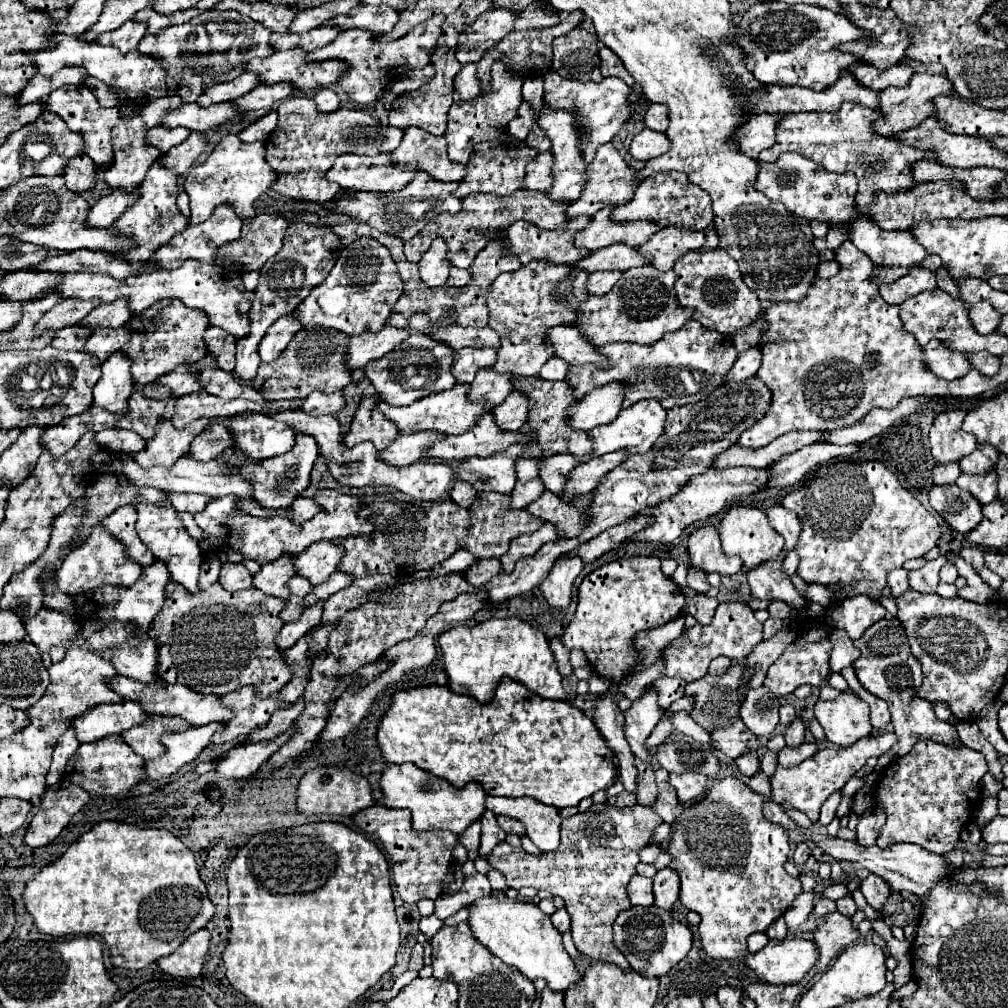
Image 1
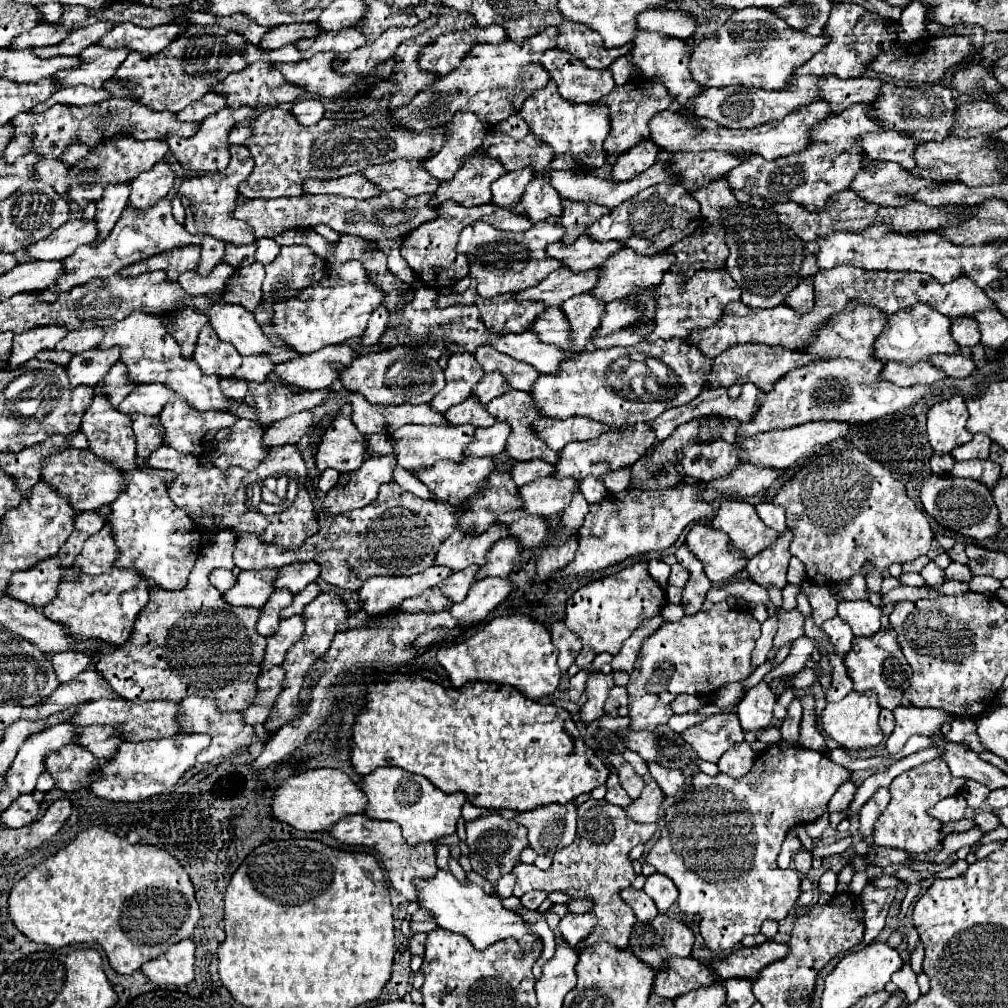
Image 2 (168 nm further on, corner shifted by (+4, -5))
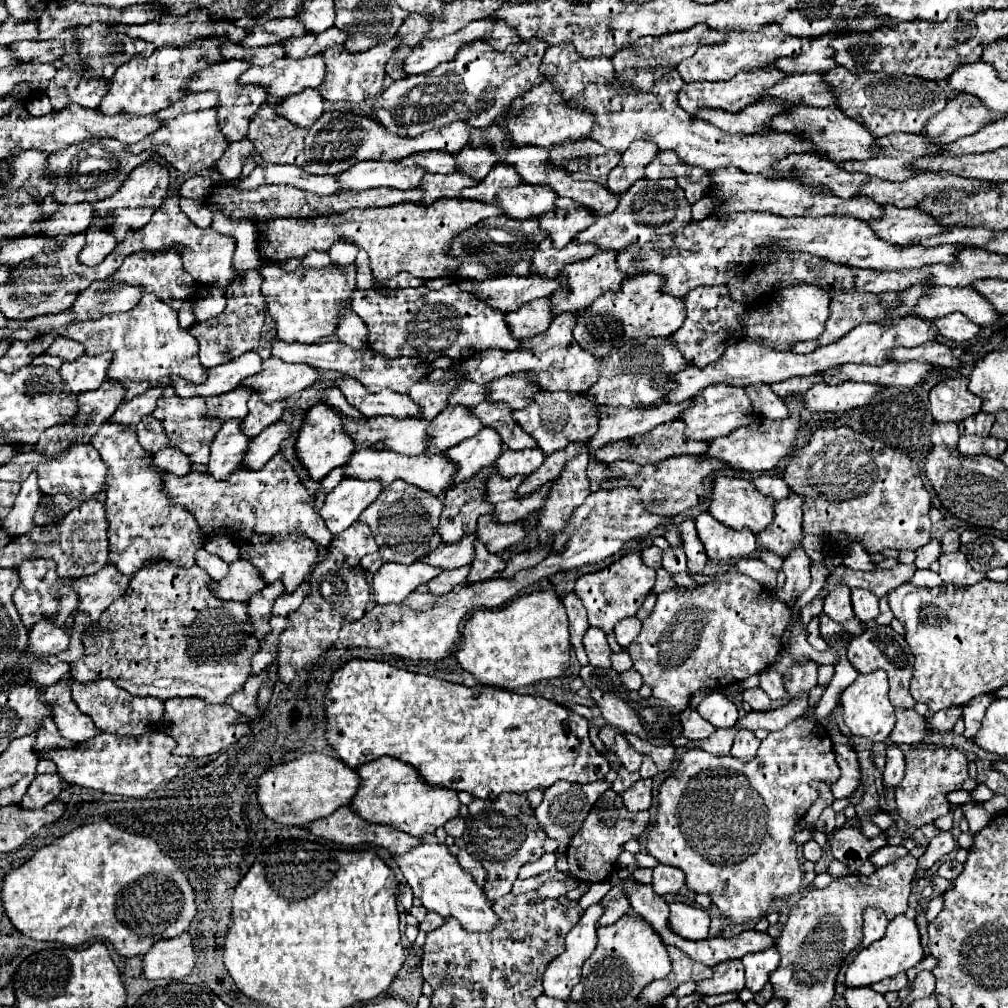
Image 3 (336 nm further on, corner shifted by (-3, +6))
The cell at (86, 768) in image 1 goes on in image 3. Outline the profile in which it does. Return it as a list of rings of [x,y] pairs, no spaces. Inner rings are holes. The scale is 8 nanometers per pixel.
[[[46,716],[38,730],[36,730],[36,742],[34,742],[34,750],[44,750],[44,748],[68,748],[68,746],[74,746],[72,742],[68,742],[66,738],[62,738],[52,722],[52,716]]]

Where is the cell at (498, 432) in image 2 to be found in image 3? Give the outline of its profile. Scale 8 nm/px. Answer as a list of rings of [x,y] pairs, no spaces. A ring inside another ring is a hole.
[[[482,428],[480,434],[456,444],[446,452],[446,458],[456,466],[456,472],[452,476],[454,484],[460,484],[472,476],[478,474],[480,468],[486,468],[496,462],[496,456],[500,458],[502,442],[496,430]]]

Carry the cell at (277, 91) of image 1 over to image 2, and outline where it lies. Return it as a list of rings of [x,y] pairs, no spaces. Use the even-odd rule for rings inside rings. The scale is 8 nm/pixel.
[[[241,105],[241,107],[237,107],[237,109],[223,107],[221,111],[209,115],[209,117],[201,123],[199,131],[197,131],[193,137],[189,137],[189,139],[183,139],[183,137],[167,137],[169,147],[171,147],[171,153],[179,159],[179,163],[183,165],[183,169],[207,171],[207,173],[225,169],[227,163],[229,163],[229,151],[227,151],[227,145],[229,145],[229,143],[227,143],[227,135],[229,135],[229,131],[231,131],[235,125],[239,125],[239,123],[243,123],[247,117],[251,117],[253,111],[255,111],[255,107],[249,107],[249,105]]]

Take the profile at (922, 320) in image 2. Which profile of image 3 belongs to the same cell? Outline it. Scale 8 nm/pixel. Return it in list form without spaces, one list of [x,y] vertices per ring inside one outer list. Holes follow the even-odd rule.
[[[906,316],[900,318],[896,326],[880,326],[880,324],[860,324],[856,326],[852,332],[848,332],[846,336],[842,336],[840,340],[836,340],[834,344],[822,346],[816,352],[810,354],[780,354],[778,350],[768,350],[768,346],[756,344],[756,342],[748,342],[748,338],[742,338],[740,342],[728,346],[728,350],[712,364],[704,366],[704,368],[696,368],[696,366],[686,366],[682,370],[678,370],[676,374],[670,374],[672,382],[676,382],[676,388],[672,392],[668,392],[664,396],[662,402],[670,402],[670,404],[680,404],[690,400],[694,394],[700,392],[700,388],[712,384],[712,382],[726,382],[732,386],[750,386],[750,384],[772,384],[772,382],[780,382],[792,376],[808,376],[808,374],[816,374],[820,370],[828,370],[830,366],[840,366],[846,362],[854,362],[854,364],[884,364],[888,358],[884,358],[884,354],[888,354],[888,350],[896,348],[896,346],[904,346],[904,348],[914,348],[924,344],[926,340],[936,340],[936,330],[932,330],[930,322],[918,320],[914,316]]]

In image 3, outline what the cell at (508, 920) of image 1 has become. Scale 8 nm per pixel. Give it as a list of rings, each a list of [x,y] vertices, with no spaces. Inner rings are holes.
[[[424,834],[420,846],[402,856],[394,856],[394,860],[402,870],[404,880],[410,884],[414,896],[422,900],[426,910],[436,912],[444,918],[456,918],[470,932],[484,932],[496,926],[496,914],[488,898],[484,898],[482,886],[472,882],[472,876],[460,868],[456,858],[448,852],[446,844],[440,844],[434,834]]]

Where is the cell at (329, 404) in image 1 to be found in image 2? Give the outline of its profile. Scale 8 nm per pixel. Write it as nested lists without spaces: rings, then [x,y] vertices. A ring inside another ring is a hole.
[[[299,411],[291,417],[277,421],[273,427],[265,429],[265,439],[269,447],[277,447],[283,443],[297,443],[313,423],[311,411]]]

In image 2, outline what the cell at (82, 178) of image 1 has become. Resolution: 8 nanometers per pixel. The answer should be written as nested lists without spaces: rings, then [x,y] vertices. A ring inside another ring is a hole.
[[[43,157],[37,165],[35,165],[35,173],[41,181],[45,181],[47,185],[53,185],[53,189],[61,195],[69,193],[71,185],[69,185],[69,165],[65,165],[59,159],[49,159]]]

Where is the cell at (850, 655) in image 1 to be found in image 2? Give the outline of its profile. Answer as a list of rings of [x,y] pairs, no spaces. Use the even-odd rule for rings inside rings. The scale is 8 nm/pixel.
[[[833,617],[829,621],[823,623],[823,631],[831,637],[831,643],[835,647],[835,655],[845,657],[851,651],[853,645],[853,633],[849,629],[849,625],[845,625],[839,617]]]

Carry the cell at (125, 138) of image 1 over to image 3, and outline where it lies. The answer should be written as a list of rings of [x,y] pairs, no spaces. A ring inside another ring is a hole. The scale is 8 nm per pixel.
[[[86,230],[86,244],[80,250],[78,260],[84,266],[98,266],[114,248],[116,242],[112,242],[108,230]]]

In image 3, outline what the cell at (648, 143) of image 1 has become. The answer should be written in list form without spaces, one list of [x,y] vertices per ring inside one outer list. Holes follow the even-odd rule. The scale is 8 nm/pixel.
[[[632,142],[622,154],[620,164],[608,174],[606,188],[612,194],[624,194],[636,180],[644,178],[644,168],[656,158],[652,142]]]

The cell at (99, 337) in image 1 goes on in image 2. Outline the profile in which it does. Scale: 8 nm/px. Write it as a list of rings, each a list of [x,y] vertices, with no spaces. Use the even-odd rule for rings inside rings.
[[[119,347],[109,349],[87,349],[71,359],[67,365],[71,385],[97,385],[111,369],[111,365],[121,357]]]

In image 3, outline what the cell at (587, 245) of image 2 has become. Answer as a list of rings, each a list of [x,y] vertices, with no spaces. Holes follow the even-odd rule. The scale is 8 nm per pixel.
[[[542,240],[536,248],[536,252],[532,254],[532,274],[536,276],[544,276],[544,278],[552,278],[556,276],[566,264],[572,262],[580,262],[582,258],[590,258],[596,252],[596,246],[576,246],[576,242],[570,242],[566,248],[556,250],[552,246],[552,242]]]

